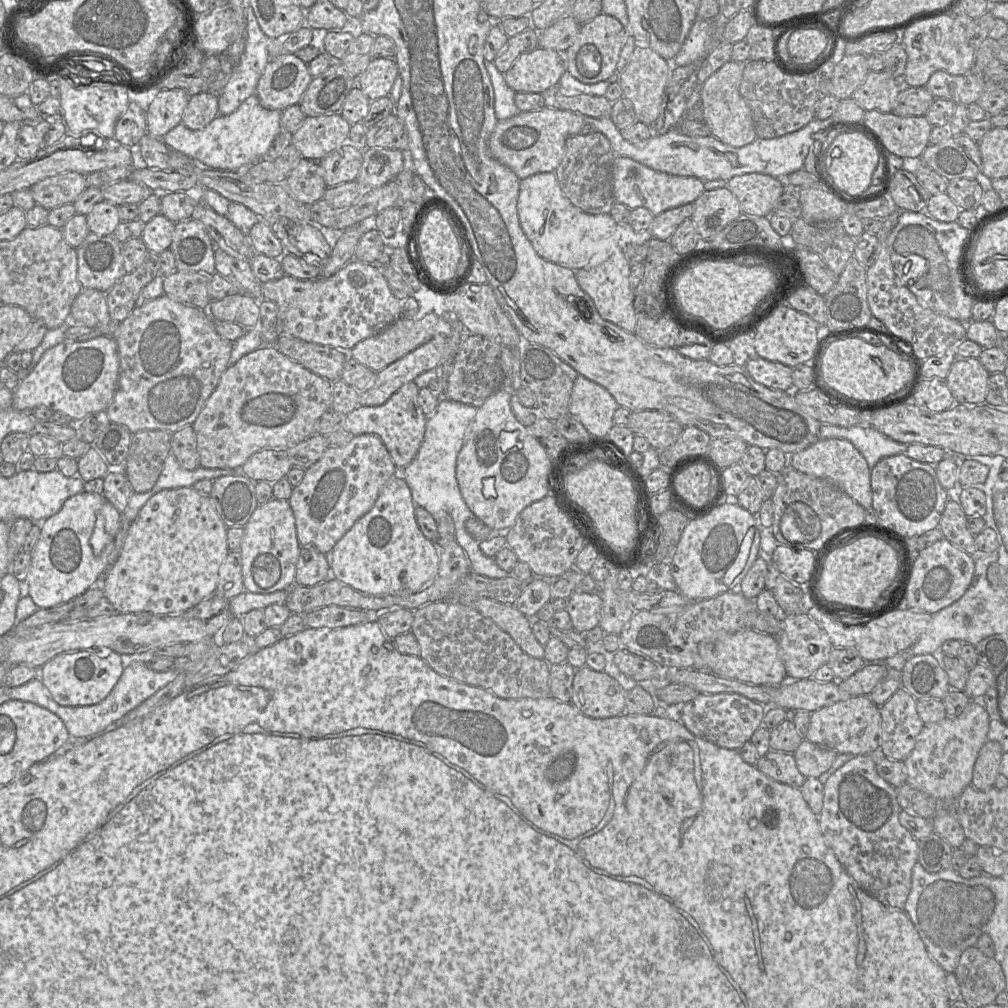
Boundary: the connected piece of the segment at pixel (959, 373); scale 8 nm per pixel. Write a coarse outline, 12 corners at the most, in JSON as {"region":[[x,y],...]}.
{"region":[[979,359],[954,361],[945,381],[957,404],[985,403]]}

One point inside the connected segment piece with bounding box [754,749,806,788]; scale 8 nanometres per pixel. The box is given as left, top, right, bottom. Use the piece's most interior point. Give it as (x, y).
(780, 766)

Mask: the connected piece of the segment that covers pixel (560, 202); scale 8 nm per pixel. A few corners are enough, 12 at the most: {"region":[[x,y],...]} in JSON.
{"region":[[554,172],[520,180],[517,212],[537,254],[594,267],[652,238],[588,214]]}

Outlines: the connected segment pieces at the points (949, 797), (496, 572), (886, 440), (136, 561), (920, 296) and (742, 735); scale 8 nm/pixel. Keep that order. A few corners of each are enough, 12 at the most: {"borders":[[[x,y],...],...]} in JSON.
{"borders":[[[970,701],[925,724],[906,784],[937,800],[934,833],[965,841],[958,797],[972,783],[990,718]],[[442,398],[424,439],[398,468],[416,506],[452,517],[471,571],[509,572],[466,530],[474,514],[456,478],[477,407]],[[821,424],[820,439],[845,439],[872,469],[884,458],[905,453],[871,426]],[[162,490],[97,585],[118,613],[215,593],[229,553],[209,495]],[[901,211],[885,238],[898,282],[962,323],[956,267],[968,229]],[[737,693],[699,694],[680,721],[719,747],[739,749],[767,707]]]}

